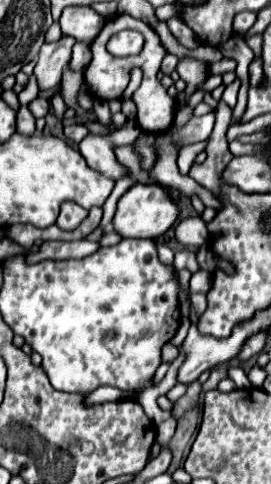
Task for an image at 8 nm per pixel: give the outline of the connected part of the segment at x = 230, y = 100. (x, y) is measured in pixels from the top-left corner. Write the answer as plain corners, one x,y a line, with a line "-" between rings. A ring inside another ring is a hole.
236,79
232,85
228,85
226,89
224,89
224,95
222,95
222,101
230,107
230,109
234,109
234,105
236,105
236,97
238,97
238,89
240,89
240,81

